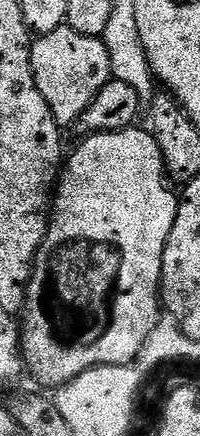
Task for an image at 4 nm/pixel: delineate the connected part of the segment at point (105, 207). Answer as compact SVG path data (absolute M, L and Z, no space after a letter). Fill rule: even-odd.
M140 126L122 128L118 132L93 132L83 137L85 140L76 148L72 157L67 157L62 179L54 189L54 199L50 205L50 219L44 240L36 252L32 269L32 277L28 280L28 296L24 299L22 315L18 320L20 332L20 354L24 361L27 375L32 375L40 384L51 390L59 390L74 378L81 376L91 368L101 368L104 364L131 364L148 343L153 332L157 331L162 317L162 301L160 298L160 279L162 278L162 254L166 250L166 242L170 238L170 230L174 226L174 218L178 207L178 196L172 193L173 185L164 184L166 169L162 150L158 150L158 142L151 131L140 129Z

